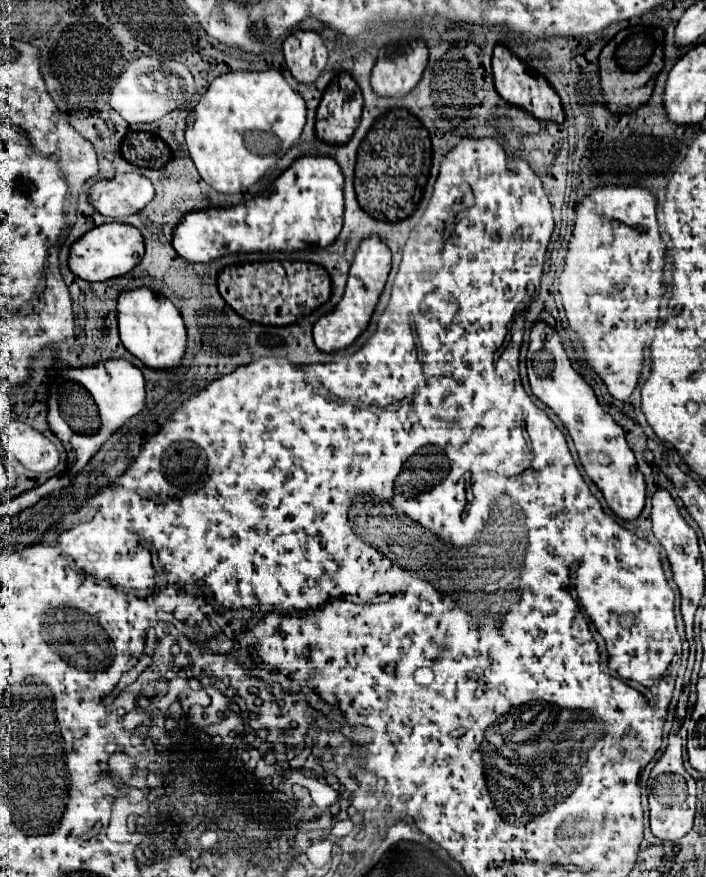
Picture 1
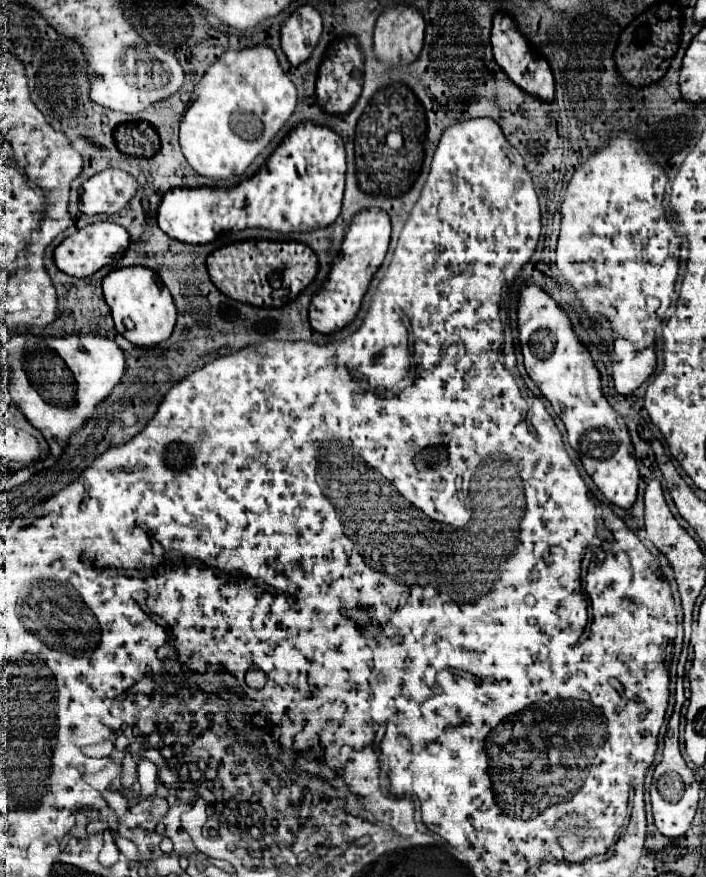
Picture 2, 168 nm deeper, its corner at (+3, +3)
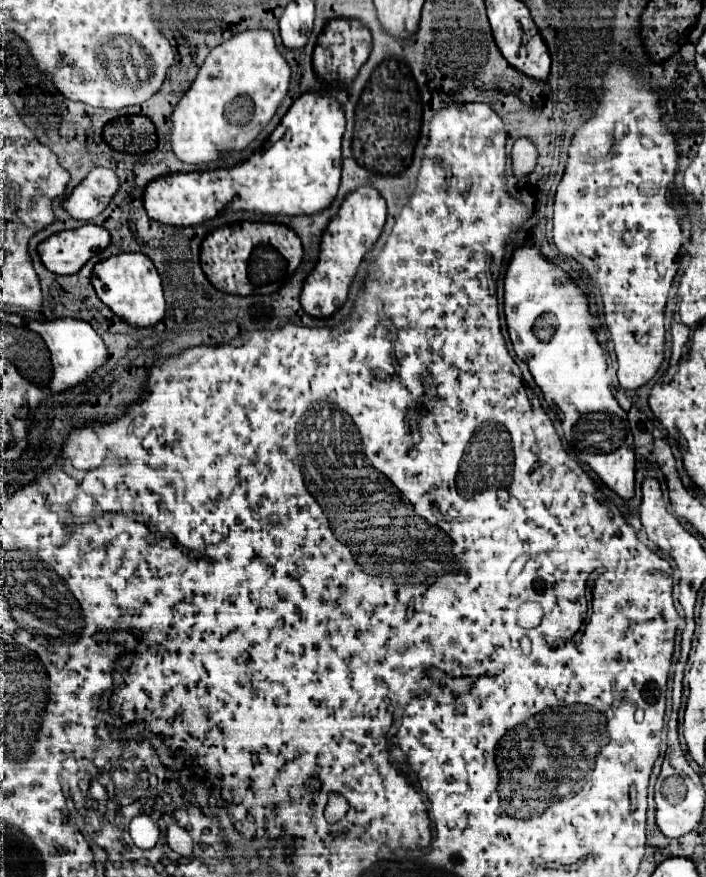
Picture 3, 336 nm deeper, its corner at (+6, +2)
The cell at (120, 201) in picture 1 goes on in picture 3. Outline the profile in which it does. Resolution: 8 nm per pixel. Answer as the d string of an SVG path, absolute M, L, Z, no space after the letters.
M92 168L90 174L62 202L64 210L78 220L90 220L104 212L118 192L120 182L110 168Z

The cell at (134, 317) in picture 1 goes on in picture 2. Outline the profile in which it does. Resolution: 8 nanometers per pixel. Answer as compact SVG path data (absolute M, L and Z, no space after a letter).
M133 265L133 267L121 267L111 271L103 279L103 295L111 309L117 333L121 333L133 345L139 347L157 345L173 333L175 319L177 319L173 297L169 289L161 285L161 279L153 273L153 269L143 265Z

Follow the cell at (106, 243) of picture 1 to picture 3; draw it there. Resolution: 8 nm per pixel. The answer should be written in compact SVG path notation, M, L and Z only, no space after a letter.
M96 224L64 230L38 246L44 266L54 274L76 274L100 250L110 246L110 232Z

